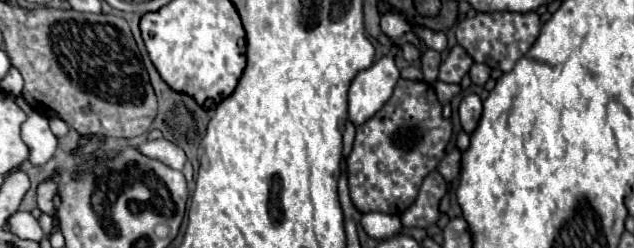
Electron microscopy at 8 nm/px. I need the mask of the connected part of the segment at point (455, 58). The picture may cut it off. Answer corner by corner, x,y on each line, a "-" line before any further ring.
455,45
439,67
439,79
445,83
461,83
463,75
469,71
471,65
473,65
473,59
463,51
463,47

